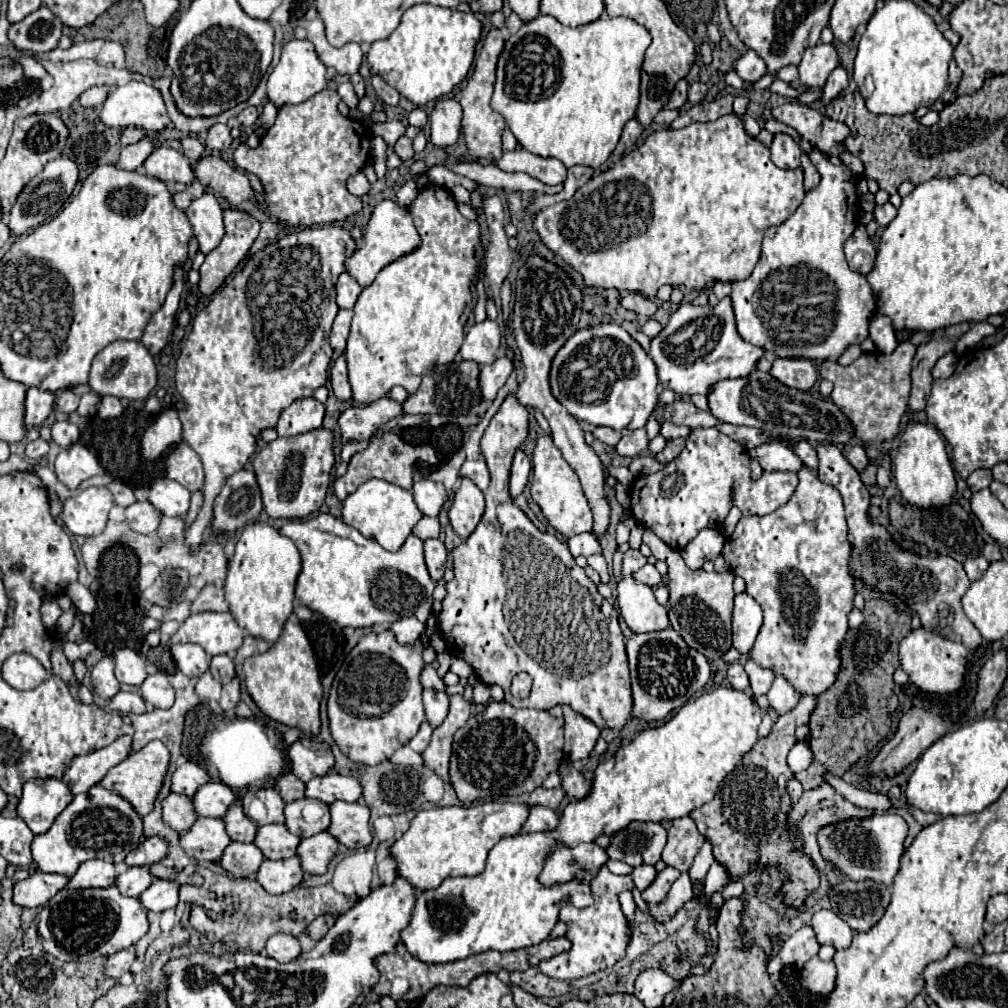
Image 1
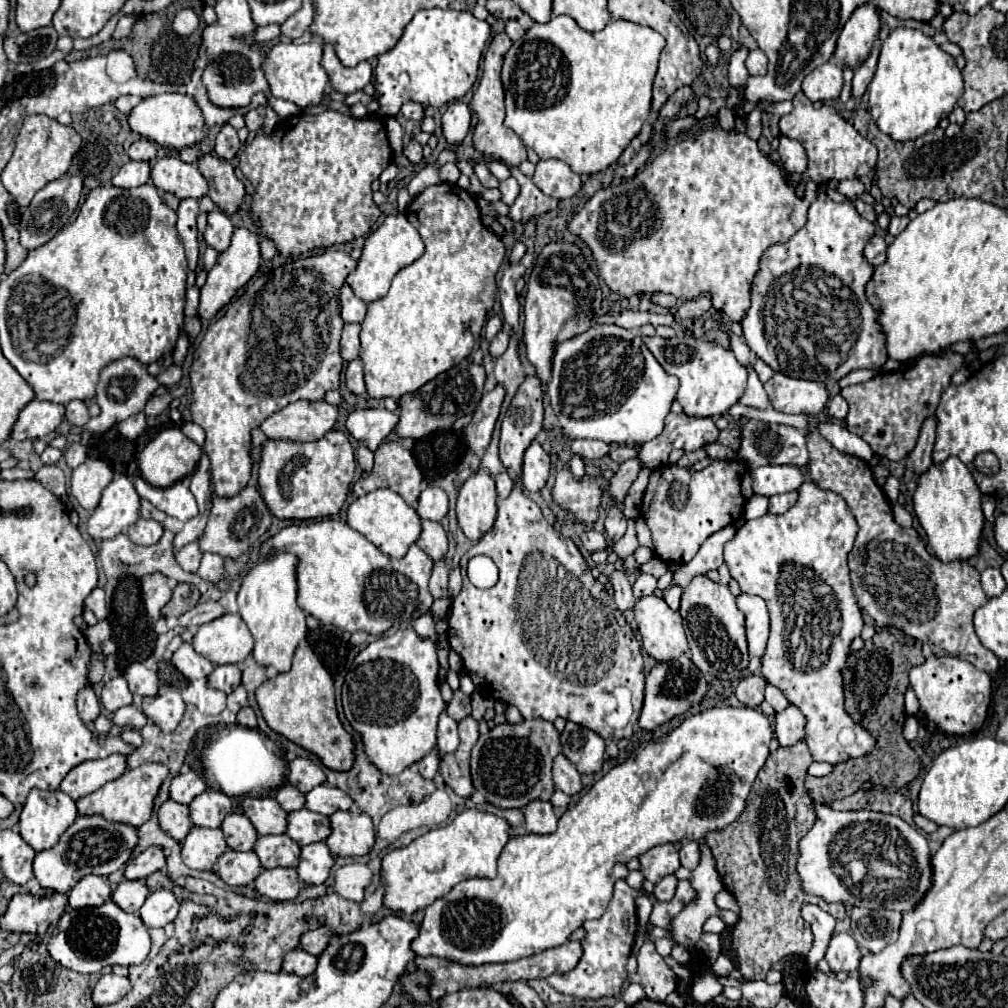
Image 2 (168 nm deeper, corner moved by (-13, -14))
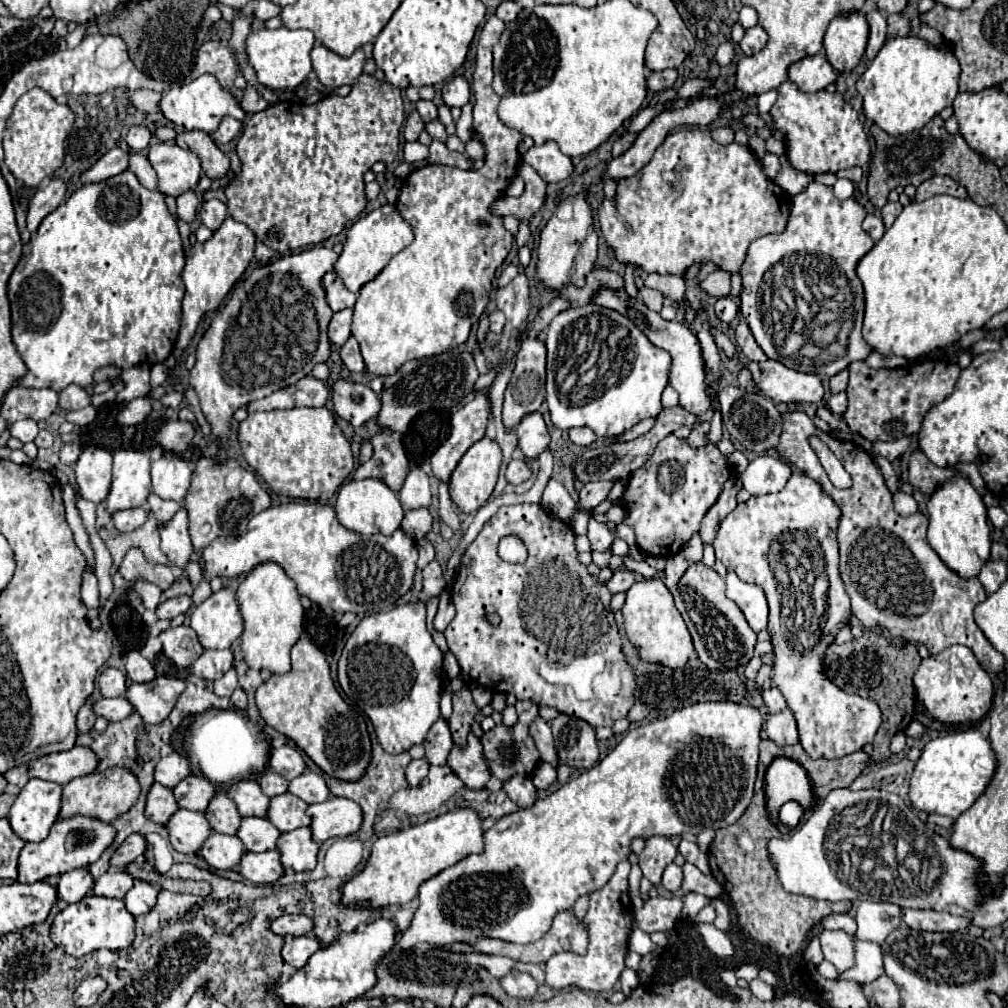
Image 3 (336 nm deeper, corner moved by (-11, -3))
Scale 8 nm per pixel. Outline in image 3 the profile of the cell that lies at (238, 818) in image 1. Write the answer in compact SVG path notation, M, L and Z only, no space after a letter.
M217 793L207 811L205 811L207 821L211 823L211 829L217 833L225 833L225 835L235 835L239 831L239 823L241 823L241 815L235 807L235 801L229 799L225 793Z

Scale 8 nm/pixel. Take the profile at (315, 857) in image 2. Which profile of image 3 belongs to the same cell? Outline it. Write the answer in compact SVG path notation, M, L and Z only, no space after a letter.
M299 827L279 837L283 867L291 871L313 871L317 865L319 843L311 837L311 827Z

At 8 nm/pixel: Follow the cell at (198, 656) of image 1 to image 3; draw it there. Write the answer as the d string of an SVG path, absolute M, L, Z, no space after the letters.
M181 625L181 627L171 627L167 631L163 631L159 635L161 643L163 643L163 653L179 667L191 667L195 663L195 659L199 659L199 655L205 651L199 641L197 635L191 627Z

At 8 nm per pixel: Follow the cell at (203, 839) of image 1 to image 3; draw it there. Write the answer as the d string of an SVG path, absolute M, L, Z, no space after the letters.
M179 809L165 827L169 831L171 845L179 853L197 853L211 835L211 825L199 811Z

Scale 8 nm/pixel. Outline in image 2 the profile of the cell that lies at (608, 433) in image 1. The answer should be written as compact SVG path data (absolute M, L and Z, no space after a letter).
M573 440L571 450L573 450L573 454L579 454L581 458L597 460L609 452L609 444L605 444L601 440Z

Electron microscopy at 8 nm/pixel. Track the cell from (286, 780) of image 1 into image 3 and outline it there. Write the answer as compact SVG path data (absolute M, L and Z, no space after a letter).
M267 769L267 771L261 775L259 785L261 785L261 789L263 789L263 793L265 793L267 797L275 797L275 795L287 793L287 789L289 789L289 781L287 781L283 775L279 775L279 773L271 771L271 769Z

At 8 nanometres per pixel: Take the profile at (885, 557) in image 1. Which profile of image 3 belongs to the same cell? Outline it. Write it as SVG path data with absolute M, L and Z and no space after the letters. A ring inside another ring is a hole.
M787 411L783 413L783 439L779 441L779 447L777 451L787 459L791 461L793 465L797 465L799 469L803 469L811 479L815 479L817 483L821 483L821 487L835 499L835 503L841 507L843 515L841 515L841 523L839 523L839 529L837 529L837 539L839 539L839 553L841 553L841 577L843 577L843 583L845 583L845 589L851 597L851 609L853 609L853 615L859 617L859 621L865 625L865 627L885 627L893 637L903 637L907 641L915 641L915 643L923 643L927 645L929 653L937 653L939 649L935 649L937 645L943 645L943 643L931 643L933 635L943 635L947 639L947 645L967 645L977 661L981 663L981 667L985 671L1001 671L1003 665L1005 665L1005 657L987 641L987 637L981 633L981 629L977 627L977 623L973 621L973 609L975 605L979 605L981 601L987 599L987 593L981 585L979 579L963 579L959 577L955 571L951 571L941 559L939 555L931 549L931 545L927 543L927 537L925 537L925 531L927 531L927 517L923 513L915 513L911 517L901 517L895 513L893 509L893 495L891 491L887 489L885 485L885 479L881 475L881 471L877 469L877 465L873 463L873 457L857 443L853 441L841 441L825 431L819 431L813 421L803 413L803 411ZM811 435L817 435L819 439L823 439L829 449L835 453L835 457L841 461L841 465L845 467L845 471L851 475L853 479L853 485L849 489L837 489L823 465L819 463L815 451L809 447L807 439Z

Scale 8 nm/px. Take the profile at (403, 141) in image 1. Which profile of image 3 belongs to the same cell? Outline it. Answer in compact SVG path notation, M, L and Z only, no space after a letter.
M411 111L409 117L407 117L407 121L405 121L405 129L403 129L405 141L417 141L417 137L419 137L419 133L421 133L423 129L425 129L423 119L419 117L417 111Z

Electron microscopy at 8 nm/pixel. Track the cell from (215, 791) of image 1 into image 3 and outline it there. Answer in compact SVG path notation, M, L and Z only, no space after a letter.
M189 775L183 783L179 783L179 787L173 789L173 793L179 807L189 811L205 811L215 795L215 787L201 775Z

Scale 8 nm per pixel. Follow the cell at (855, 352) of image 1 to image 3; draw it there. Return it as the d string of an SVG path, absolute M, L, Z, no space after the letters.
M847 369L839 371L837 375L833 375L833 377L831 377L831 381L829 381L831 393L837 393L837 391L845 391L845 389L847 389L847 379L849 379L849 371L847 371Z

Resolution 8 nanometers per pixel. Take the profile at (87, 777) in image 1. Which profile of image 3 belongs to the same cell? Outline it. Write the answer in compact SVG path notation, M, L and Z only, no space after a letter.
M75 745L71 751L47 755L43 759L37 759L35 763L25 763L23 767L15 767L15 771L7 771L5 779L17 787L25 787L25 783L31 777L65 785L75 777L93 773L97 765L99 757L93 753L91 747Z

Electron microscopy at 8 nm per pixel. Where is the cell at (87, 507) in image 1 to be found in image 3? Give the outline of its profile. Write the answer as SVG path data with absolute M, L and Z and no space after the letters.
M149 449L113 453L113 481L105 499L107 513L143 507L151 493Z

